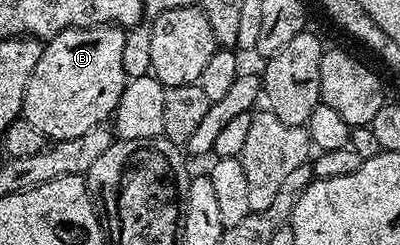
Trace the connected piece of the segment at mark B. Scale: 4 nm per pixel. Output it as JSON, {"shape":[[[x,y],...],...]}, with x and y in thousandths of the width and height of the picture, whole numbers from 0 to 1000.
{"shape":[[[293,102],[163,118],[105,188],[100,257],[70,322],[55,478],[128,580],[190,567],[210,535],[273,498],[320,327],[310,290],[318,122]]]}

